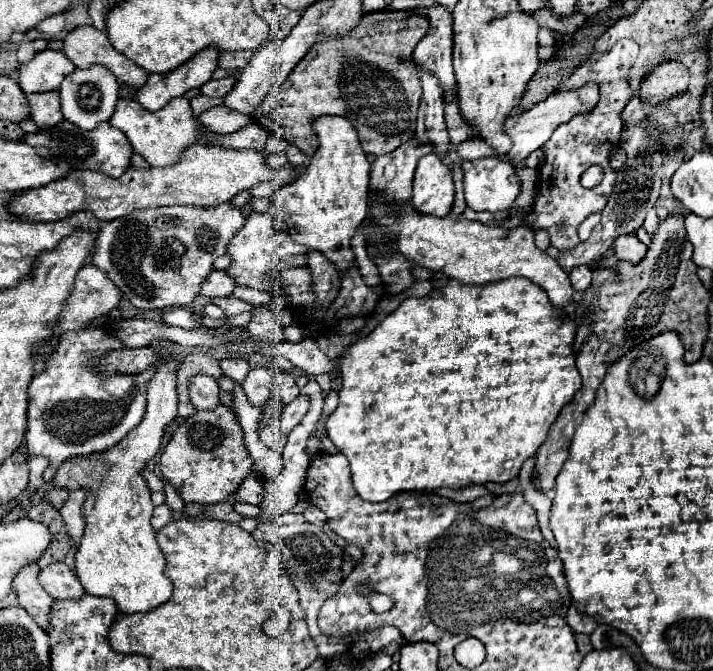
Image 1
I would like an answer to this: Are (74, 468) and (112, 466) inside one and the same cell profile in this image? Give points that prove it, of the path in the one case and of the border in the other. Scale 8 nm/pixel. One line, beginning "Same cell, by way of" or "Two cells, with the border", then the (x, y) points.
Same cell, by way of (92, 481)

